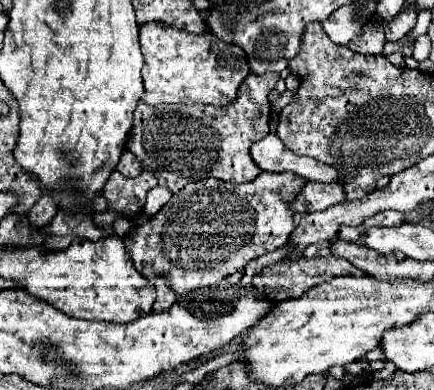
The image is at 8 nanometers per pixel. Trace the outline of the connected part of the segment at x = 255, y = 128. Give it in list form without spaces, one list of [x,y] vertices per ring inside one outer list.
[[[277,72],[269,74],[249,74],[245,82],[241,82],[241,90],[237,98],[229,102],[229,106],[149,106],[139,102],[137,110],[133,112],[133,140],[129,142],[129,150],[141,160],[143,170],[149,170],[157,176],[159,186],[169,188],[177,194],[187,182],[201,180],[201,178],[221,178],[227,182],[249,182],[261,174],[261,168],[253,162],[249,148],[253,142],[261,140],[269,134],[269,112],[271,104],[267,94],[275,88],[279,80]]]

